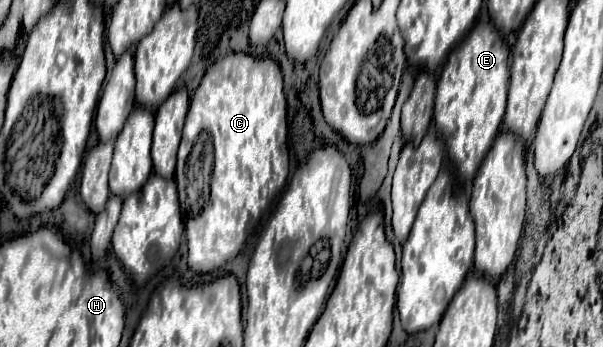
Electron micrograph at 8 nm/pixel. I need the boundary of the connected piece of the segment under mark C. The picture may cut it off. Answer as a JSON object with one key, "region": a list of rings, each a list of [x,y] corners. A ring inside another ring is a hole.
{"region":[[[228,55],[220,61],[216,61],[204,75],[200,87],[196,89],[190,111],[188,111],[182,141],[188,147],[188,143],[196,143],[198,135],[202,131],[210,131],[214,139],[214,171],[210,181],[210,201],[204,205],[204,211],[186,221],[186,239],[188,239],[188,267],[194,273],[210,273],[222,265],[226,265],[230,259],[238,257],[242,247],[246,245],[246,239],[250,237],[252,229],[260,223],[272,201],[282,193],[290,161],[288,161],[287,142],[287,103],[284,94],[284,85],[280,67],[274,59],[254,59],[250,55]]]}

